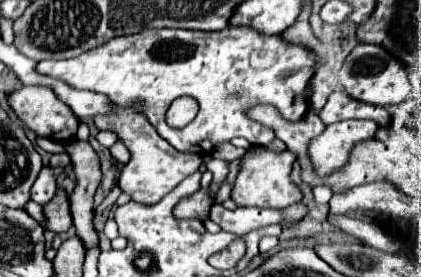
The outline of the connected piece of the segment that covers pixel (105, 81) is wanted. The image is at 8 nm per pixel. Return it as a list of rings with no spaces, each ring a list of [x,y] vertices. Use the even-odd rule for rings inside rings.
[[[228,26],[220,32],[144,30],[134,36],[112,38],[78,58],[38,62],[36,70],[60,78],[76,90],[106,94],[120,106],[134,102],[176,150],[209,154],[218,144],[236,136],[246,138],[254,146],[268,146],[274,140],[272,128],[256,128],[256,122],[246,116],[246,110],[256,102],[276,106],[290,122],[300,120],[308,110],[304,92],[314,76],[314,66],[316,54],[302,44],[292,44],[274,34],[266,36],[246,26]],[[284,70],[296,70],[296,74],[280,78]],[[180,96],[192,96],[200,110],[186,128],[174,130],[164,122],[164,114],[170,102]]]

